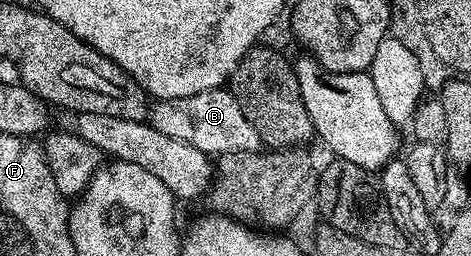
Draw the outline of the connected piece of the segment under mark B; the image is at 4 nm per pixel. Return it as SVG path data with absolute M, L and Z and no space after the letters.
M222 87L204 90L188 98L151 103L148 108L148 123L160 130L160 134L168 134L168 138L188 142L207 154L258 150L258 135L251 132L250 125L242 120L238 106L230 100L230 96L225 96Z

